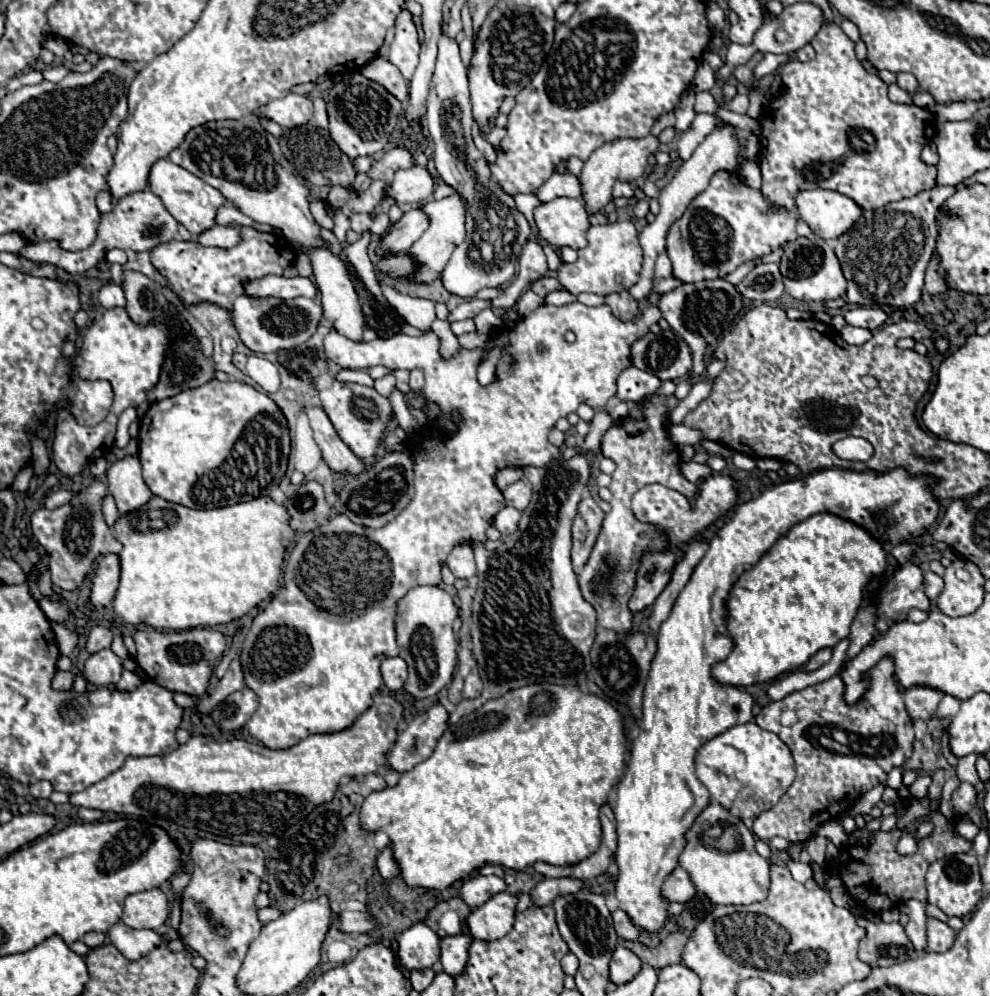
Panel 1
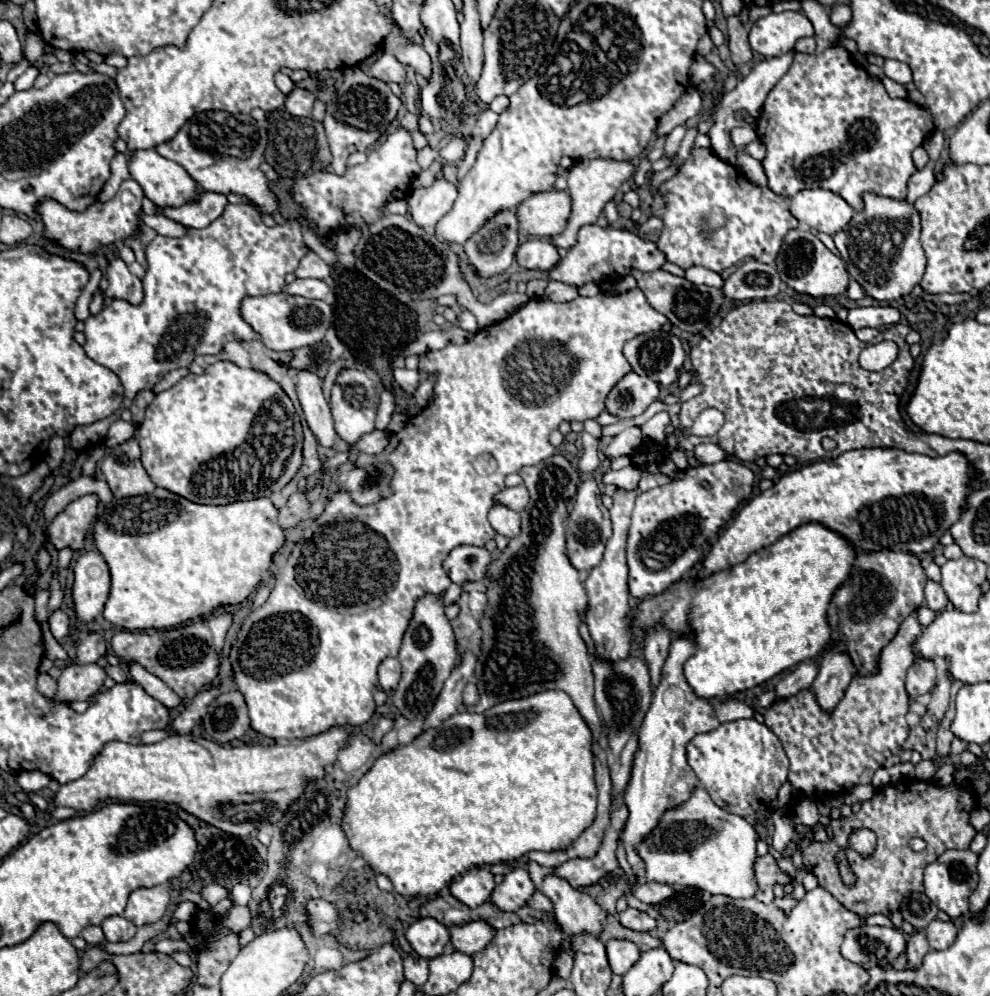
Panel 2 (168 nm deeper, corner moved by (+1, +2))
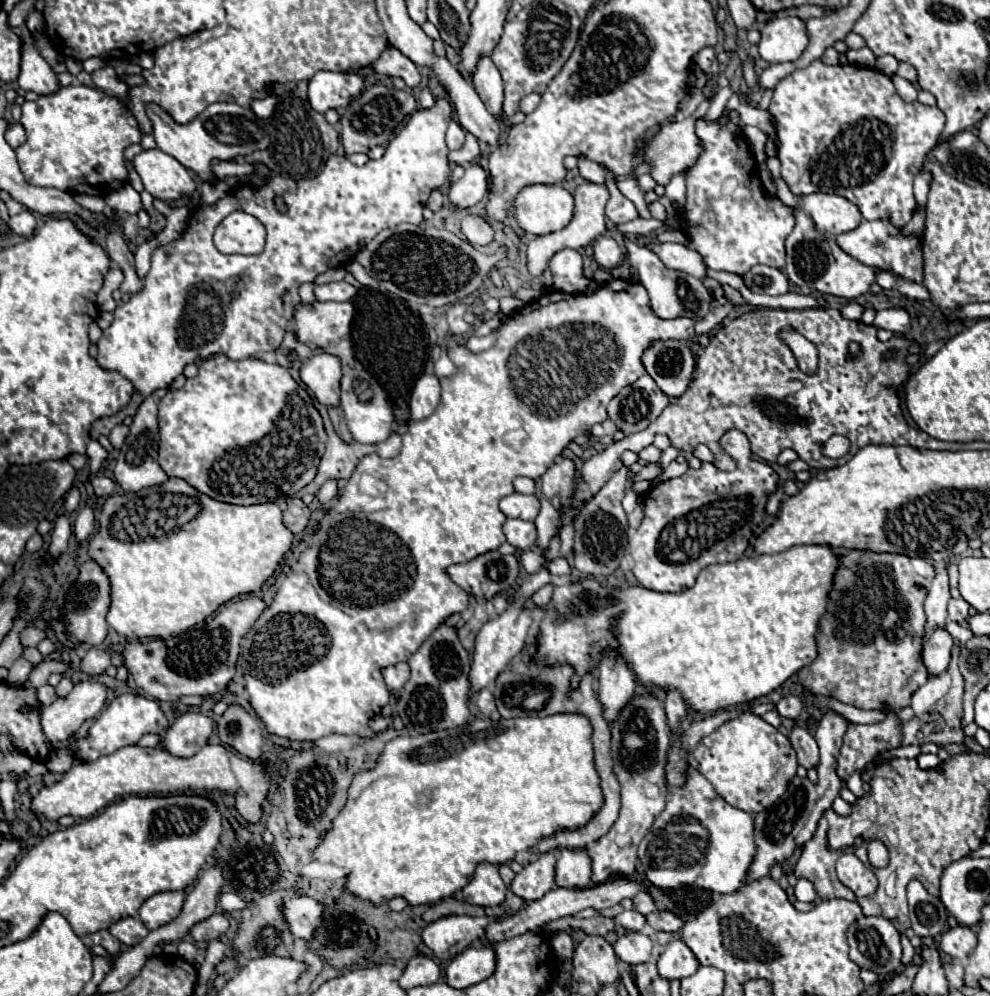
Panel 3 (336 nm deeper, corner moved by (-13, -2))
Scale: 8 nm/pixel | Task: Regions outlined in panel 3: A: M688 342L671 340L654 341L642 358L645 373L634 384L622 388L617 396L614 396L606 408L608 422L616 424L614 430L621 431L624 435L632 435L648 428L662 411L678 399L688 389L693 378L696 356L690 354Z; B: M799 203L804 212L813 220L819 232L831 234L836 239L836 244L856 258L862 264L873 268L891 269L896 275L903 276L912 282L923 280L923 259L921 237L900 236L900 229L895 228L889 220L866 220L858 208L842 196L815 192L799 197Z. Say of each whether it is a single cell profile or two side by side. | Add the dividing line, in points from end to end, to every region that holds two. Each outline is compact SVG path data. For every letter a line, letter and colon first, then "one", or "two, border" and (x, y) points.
A: two, border (645, 373), (658, 386), (672, 399)
B: two, border (863, 219), (852, 229), (844, 231), (835, 237)

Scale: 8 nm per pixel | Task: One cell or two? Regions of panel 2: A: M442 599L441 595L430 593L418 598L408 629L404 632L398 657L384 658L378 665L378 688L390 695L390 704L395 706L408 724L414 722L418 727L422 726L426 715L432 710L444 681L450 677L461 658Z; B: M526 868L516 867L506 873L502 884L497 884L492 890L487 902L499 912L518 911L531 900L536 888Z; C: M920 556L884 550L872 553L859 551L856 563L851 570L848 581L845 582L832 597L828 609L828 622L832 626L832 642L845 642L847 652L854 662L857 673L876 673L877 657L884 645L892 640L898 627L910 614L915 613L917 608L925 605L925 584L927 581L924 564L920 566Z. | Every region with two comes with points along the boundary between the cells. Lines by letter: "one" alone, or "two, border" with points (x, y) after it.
A: two, border (397, 657), (396, 659), (401, 666), (401, 676), (390, 694)
B: one
C: one

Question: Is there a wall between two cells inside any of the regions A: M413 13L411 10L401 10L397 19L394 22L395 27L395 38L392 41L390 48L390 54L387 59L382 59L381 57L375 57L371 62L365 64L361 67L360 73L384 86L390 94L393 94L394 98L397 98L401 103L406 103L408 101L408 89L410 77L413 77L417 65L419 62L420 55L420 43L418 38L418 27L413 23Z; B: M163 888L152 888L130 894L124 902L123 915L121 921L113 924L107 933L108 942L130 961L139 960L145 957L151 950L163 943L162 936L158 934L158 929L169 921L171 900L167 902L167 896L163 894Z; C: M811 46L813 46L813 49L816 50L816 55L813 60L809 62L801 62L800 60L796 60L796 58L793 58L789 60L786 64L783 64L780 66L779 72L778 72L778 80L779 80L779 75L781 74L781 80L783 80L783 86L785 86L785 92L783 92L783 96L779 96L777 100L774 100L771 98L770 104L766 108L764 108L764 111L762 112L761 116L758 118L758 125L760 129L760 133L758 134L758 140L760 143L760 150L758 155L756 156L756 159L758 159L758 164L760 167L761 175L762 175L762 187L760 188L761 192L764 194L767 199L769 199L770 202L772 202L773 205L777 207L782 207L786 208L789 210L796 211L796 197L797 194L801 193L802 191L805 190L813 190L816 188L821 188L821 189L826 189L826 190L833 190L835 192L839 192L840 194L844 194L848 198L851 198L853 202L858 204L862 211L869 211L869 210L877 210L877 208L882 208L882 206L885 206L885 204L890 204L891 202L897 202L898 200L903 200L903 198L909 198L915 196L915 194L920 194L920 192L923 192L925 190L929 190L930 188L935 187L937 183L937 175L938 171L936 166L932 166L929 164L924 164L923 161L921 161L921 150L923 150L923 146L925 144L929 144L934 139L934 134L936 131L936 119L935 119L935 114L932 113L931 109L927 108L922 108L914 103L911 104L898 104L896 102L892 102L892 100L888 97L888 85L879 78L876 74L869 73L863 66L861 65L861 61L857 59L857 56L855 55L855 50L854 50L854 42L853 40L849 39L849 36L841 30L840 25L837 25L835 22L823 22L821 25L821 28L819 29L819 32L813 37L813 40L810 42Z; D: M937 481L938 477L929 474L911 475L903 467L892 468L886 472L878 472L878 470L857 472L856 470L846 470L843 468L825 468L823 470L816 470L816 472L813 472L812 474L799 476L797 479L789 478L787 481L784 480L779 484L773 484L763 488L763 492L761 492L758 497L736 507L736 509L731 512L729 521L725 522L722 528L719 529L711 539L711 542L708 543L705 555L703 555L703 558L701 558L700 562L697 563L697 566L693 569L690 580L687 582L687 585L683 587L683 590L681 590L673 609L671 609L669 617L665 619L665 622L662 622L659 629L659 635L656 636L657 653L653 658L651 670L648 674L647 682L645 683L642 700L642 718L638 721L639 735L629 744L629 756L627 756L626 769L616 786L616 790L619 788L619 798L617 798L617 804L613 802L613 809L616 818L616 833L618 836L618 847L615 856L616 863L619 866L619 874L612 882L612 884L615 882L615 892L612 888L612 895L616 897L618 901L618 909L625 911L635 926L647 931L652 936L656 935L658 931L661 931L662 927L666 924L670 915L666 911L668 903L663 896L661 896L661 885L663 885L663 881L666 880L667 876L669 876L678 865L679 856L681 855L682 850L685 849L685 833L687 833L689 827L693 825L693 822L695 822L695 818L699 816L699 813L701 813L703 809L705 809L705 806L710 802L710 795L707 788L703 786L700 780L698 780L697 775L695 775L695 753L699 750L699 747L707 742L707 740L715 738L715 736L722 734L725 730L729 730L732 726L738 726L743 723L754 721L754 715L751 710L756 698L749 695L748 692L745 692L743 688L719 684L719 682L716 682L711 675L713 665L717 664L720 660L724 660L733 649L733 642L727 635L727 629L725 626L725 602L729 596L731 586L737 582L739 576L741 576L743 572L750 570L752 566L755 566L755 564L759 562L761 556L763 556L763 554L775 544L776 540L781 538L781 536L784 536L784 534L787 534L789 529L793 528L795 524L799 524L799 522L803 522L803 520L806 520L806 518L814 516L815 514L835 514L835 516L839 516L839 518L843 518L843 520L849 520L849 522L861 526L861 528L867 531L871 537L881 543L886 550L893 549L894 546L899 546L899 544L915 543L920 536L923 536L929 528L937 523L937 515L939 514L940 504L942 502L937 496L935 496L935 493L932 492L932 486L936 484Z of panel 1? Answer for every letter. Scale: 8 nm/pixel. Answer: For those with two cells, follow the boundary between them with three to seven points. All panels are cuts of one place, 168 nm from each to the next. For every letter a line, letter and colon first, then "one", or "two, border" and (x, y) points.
A: two, border (388, 60), (399, 71), (408, 82)
B: two, border (121, 921), (131, 927), (156, 930)
C: one
D: one

